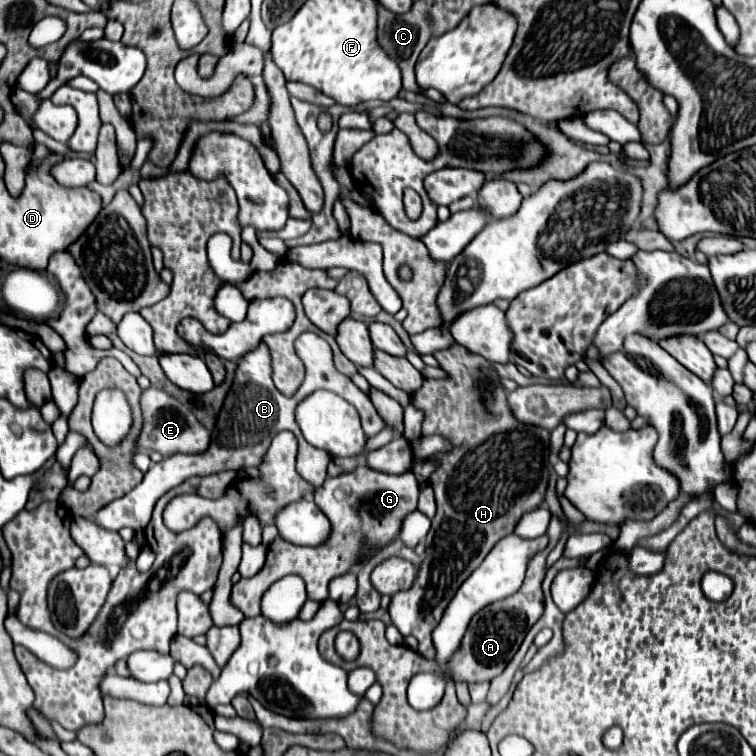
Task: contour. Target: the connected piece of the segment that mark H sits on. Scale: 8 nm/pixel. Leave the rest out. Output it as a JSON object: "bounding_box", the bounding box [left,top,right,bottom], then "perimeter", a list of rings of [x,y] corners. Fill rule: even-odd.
{"bounding_box":[388,343,550,659],"perimeter":[[[454,343],[448,349],[436,351],[434,357],[440,363],[440,369],[448,373],[448,377],[424,379],[422,387],[416,393],[412,393],[412,405],[416,405],[416,409],[424,413],[422,437],[442,435],[450,441],[452,449],[448,453],[434,453],[430,457],[438,463],[428,479],[436,497],[436,515],[432,517],[432,527],[426,535],[426,553],[418,567],[418,575],[412,587],[394,593],[392,603],[388,607],[392,623],[404,637],[414,635],[418,639],[418,653],[426,659],[436,657],[436,647],[432,643],[430,633],[440,621],[456,589],[484,561],[490,549],[502,537],[514,531],[516,523],[524,513],[542,505],[550,475],[550,433],[536,425],[524,425],[514,417],[514,413],[508,407],[508,391],[502,387],[494,363],[486,361],[476,353],[470,353],[458,343]]]}

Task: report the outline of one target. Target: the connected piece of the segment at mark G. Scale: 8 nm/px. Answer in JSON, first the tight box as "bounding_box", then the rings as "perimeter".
{"bounding_box":[232,465,420,617],"perimeter":[[[358,465],[350,473],[342,473],[338,477],[326,477],[324,485],[314,491],[316,505],[330,517],[332,533],[326,543],[320,547],[300,547],[294,543],[276,537],[266,555],[264,567],[248,579],[240,579],[232,587],[232,603],[246,613],[246,617],[260,615],[260,597],[272,581],[294,573],[306,581],[308,599],[318,603],[328,599],[328,581],[348,573],[348,569],[360,559],[364,549],[380,549],[384,543],[396,539],[402,519],[416,509],[420,485],[412,473],[388,475],[374,469],[366,469],[366,465]]]}

